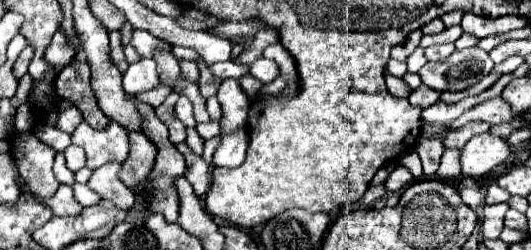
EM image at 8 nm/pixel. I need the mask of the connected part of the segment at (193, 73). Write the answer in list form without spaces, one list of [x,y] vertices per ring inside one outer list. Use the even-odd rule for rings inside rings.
[[[181,61],[181,75],[187,77],[189,81],[197,83],[197,77],[199,77],[199,69],[197,69],[197,63],[195,61]]]

